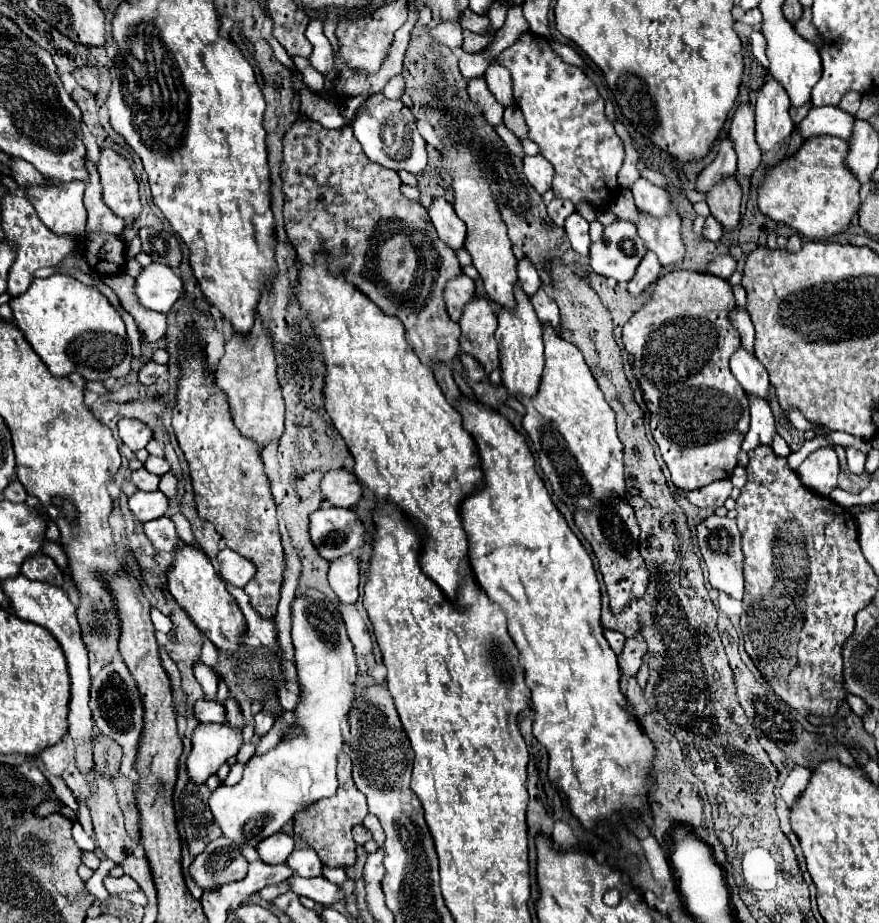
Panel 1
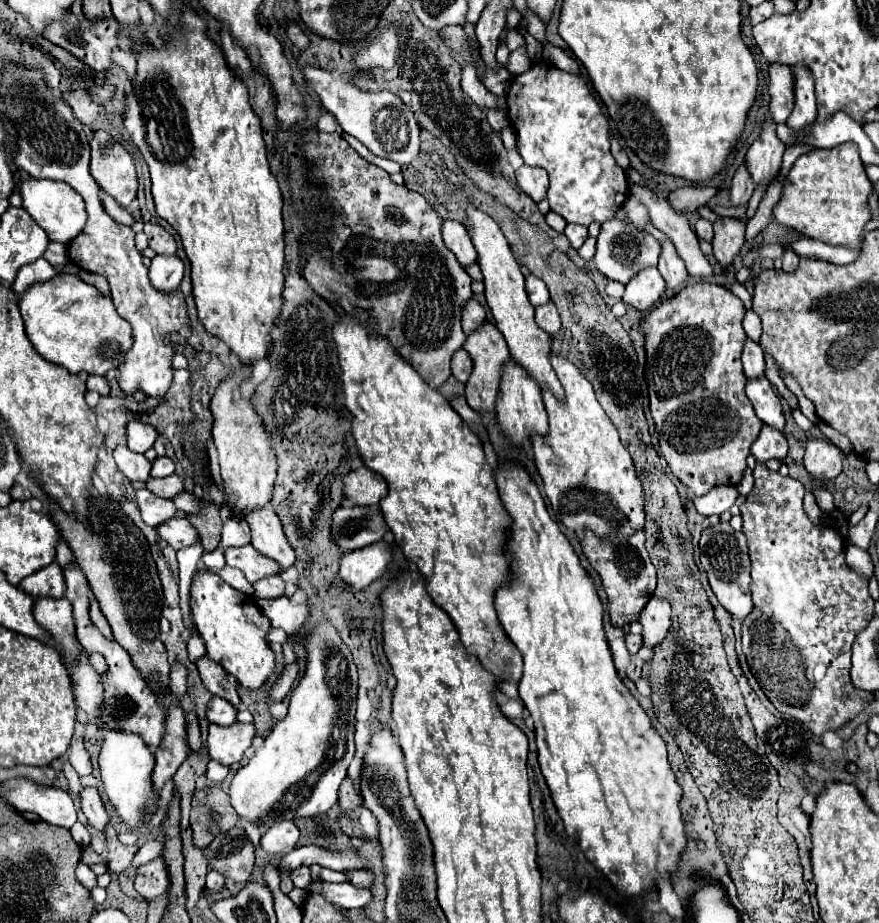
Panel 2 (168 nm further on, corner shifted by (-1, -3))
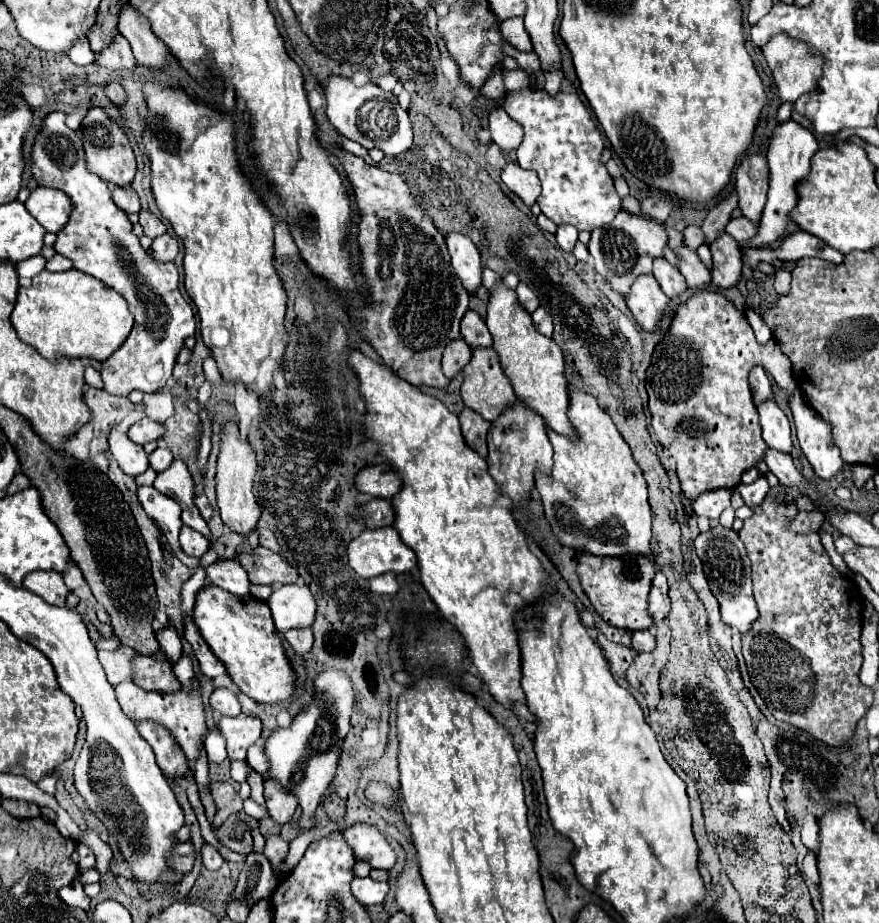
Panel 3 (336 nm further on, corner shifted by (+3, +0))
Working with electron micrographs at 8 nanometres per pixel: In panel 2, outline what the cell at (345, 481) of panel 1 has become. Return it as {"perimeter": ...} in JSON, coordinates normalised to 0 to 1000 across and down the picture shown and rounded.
{"perimeter":[[[411,506],[390,517],[390,532],[404,547],[429,547],[440,536],[440,523],[431,512]]]}

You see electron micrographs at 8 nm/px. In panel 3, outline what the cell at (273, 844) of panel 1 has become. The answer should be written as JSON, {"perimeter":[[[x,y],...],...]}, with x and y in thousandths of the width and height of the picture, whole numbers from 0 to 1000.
{"perimeter":[[[301,845],[301,867],[304,867],[306,886],[313,893],[322,895],[322,893],[331,891],[333,880],[338,875],[336,862],[327,862],[327,858],[322,858],[322,854],[317,854],[317,849],[308,849],[308,845]]]}

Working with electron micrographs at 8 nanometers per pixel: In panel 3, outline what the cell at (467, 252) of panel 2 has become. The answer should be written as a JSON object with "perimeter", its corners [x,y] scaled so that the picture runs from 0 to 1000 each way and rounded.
{"perimeter":[[[511,251],[509,269],[511,269],[513,286],[520,299],[524,301],[527,310],[531,312],[531,316],[540,316],[540,312],[547,310],[547,282],[543,267],[536,262],[536,258],[522,251]]]}

